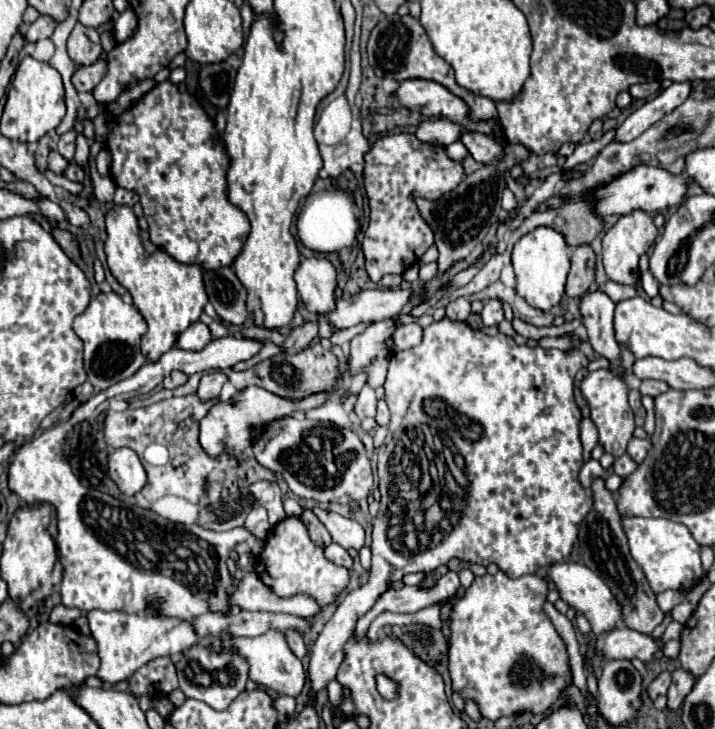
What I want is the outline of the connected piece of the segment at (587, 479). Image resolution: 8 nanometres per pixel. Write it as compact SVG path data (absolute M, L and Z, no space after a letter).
M590 458L590 460L582 466L582 470L580 470L580 482L582 482L582 486L584 486L584 488L590 488L592 480L594 480L594 478L602 478L604 472L606 472L606 470L600 466L600 462Z

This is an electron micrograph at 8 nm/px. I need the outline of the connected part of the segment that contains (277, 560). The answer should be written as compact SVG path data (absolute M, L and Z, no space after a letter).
M286 518L270 530L266 548L256 562L256 572L276 596L288 598L292 594L312 594L320 602L320 606L330 604L350 580L346 568L328 562L324 558L324 550L310 542L308 530L300 522L300 518Z

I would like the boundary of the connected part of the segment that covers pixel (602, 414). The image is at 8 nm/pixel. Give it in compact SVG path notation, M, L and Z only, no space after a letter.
M596 370L596 372L590 372L582 380L580 388L582 388L582 392L588 400L590 418L596 424L598 432L600 432L600 444L614 458L622 456L626 452L626 444L628 444L628 440L632 438L632 432L634 432L634 414L632 414L632 408L628 404L628 386L626 386L626 382L620 376L612 374L610 370Z

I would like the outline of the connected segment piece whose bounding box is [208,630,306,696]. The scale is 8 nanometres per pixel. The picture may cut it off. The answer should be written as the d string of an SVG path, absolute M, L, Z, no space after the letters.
M268 630L256 638L242 638L242 636L232 636L228 632L220 632L218 636L212 636L208 640L208 648L212 652L234 650L240 658L244 658L248 662L250 680L254 680L256 684L260 684L268 690L274 690L282 696L298 696L306 684L306 672L302 668L302 662L292 654L282 632L278 632L278 630Z

